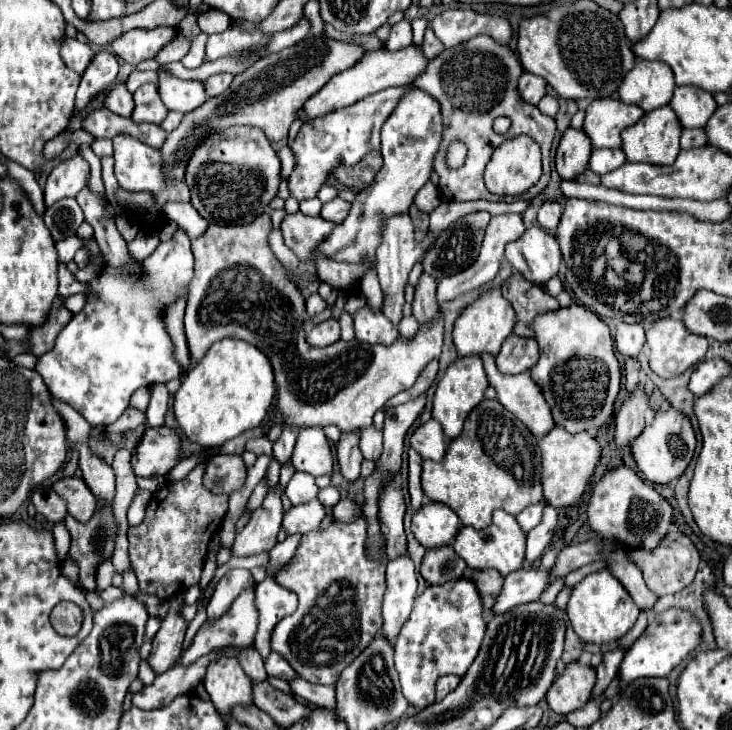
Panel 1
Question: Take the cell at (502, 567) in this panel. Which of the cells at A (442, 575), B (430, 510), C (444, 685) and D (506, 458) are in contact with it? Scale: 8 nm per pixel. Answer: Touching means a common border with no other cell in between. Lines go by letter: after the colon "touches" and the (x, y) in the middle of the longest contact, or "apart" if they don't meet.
A: touches (461, 557)
B: touches (456, 536)
C: apart
D: touches (491, 521)

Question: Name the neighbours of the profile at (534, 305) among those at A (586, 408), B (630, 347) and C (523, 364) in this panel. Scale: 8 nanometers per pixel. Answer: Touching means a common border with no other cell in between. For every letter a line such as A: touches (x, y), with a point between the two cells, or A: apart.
A: touches (539, 315)
B: apart
C: touches (522, 336)

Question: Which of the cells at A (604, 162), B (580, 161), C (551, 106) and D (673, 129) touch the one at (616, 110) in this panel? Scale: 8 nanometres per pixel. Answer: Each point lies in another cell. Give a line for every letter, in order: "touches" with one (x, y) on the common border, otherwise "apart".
A: touches (607, 147)
B: touches (588, 136)
C: apart
D: touches (627, 127)

